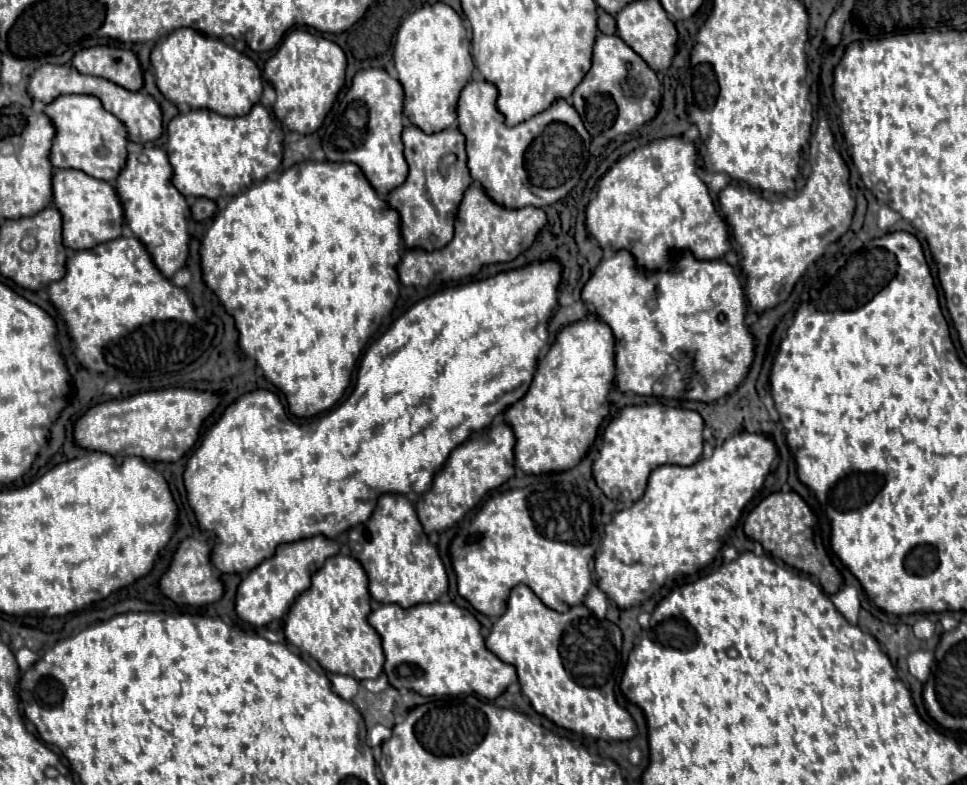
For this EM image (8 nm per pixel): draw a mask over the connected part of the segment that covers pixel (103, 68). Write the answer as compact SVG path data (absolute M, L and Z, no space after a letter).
M97 45L79 51L73 59L73 67L85 75L103 75L129 91L139 91L143 87L143 71L139 57L125 47Z

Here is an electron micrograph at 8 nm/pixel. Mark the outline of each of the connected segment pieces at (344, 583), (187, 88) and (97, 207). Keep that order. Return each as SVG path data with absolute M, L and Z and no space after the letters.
M333 555L313 575L311 585L311 589L299 595L285 617L287 641L317 659L327 671L351 675L357 681L375 679L381 675L385 653L381 647L381 637L367 623L371 613L371 595L363 565L351 555Z
M191 27L175 29L161 39L153 47L151 63L159 91L175 105L187 103L191 109L211 109L219 115L239 117L247 115L263 93L263 77L253 59Z
M77 169L53 171L53 201L63 215L63 243L69 249L91 249L99 243L117 239L123 231L123 205L115 187L107 181L89 177Z

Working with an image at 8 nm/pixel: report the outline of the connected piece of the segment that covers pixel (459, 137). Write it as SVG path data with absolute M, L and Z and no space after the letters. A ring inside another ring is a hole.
M407 125L403 129L403 145L405 159L409 163L409 177L403 185L389 193L389 203L401 215L401 233L407 247L419 247L425 251L441 249L453 239L453 223L463 199L463 193L471 185L471 175L467 167L465 155L465 137L459 129L443 129L437 133L423 133L415 125ZM455 153L455 163L447 167L447 175L441 175L439 163L445 155Z

